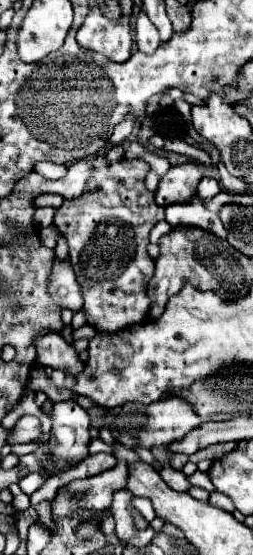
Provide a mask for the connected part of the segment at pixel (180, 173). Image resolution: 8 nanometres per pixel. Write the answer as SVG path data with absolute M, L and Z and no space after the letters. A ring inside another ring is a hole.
M195 163L171 167L169 173L161 177L155 199L163 207L173 203L189 203L197 195L197 185L201 179L203 179L203 173Z

